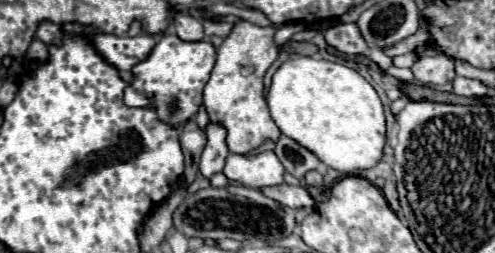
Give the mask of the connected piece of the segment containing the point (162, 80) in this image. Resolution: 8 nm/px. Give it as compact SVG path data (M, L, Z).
M174 32L162 36L158 46L132 68L132 80L124 88L124 104L136 108L152 108L158 114L158 120L180 128L190 118L198 114L202 106L202 90L208 82L212 66L216 62L216 50L210 42L184 42Z

